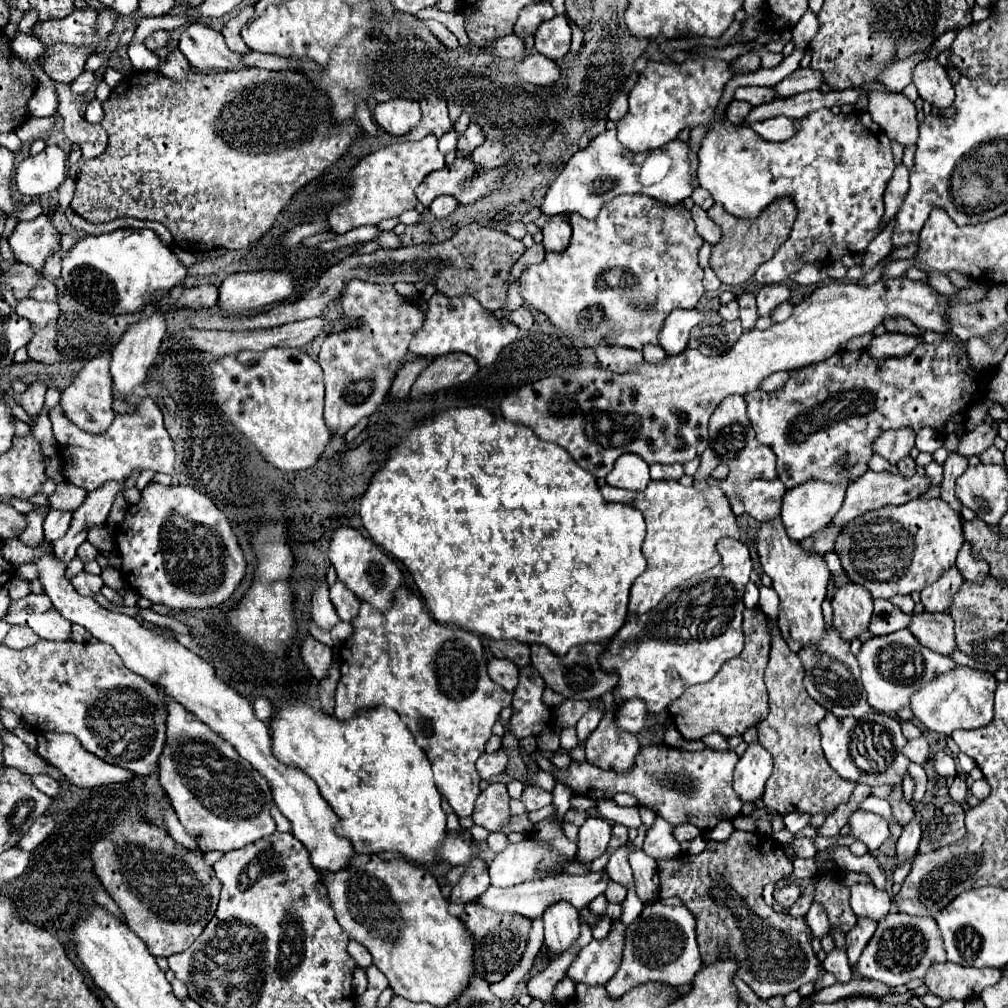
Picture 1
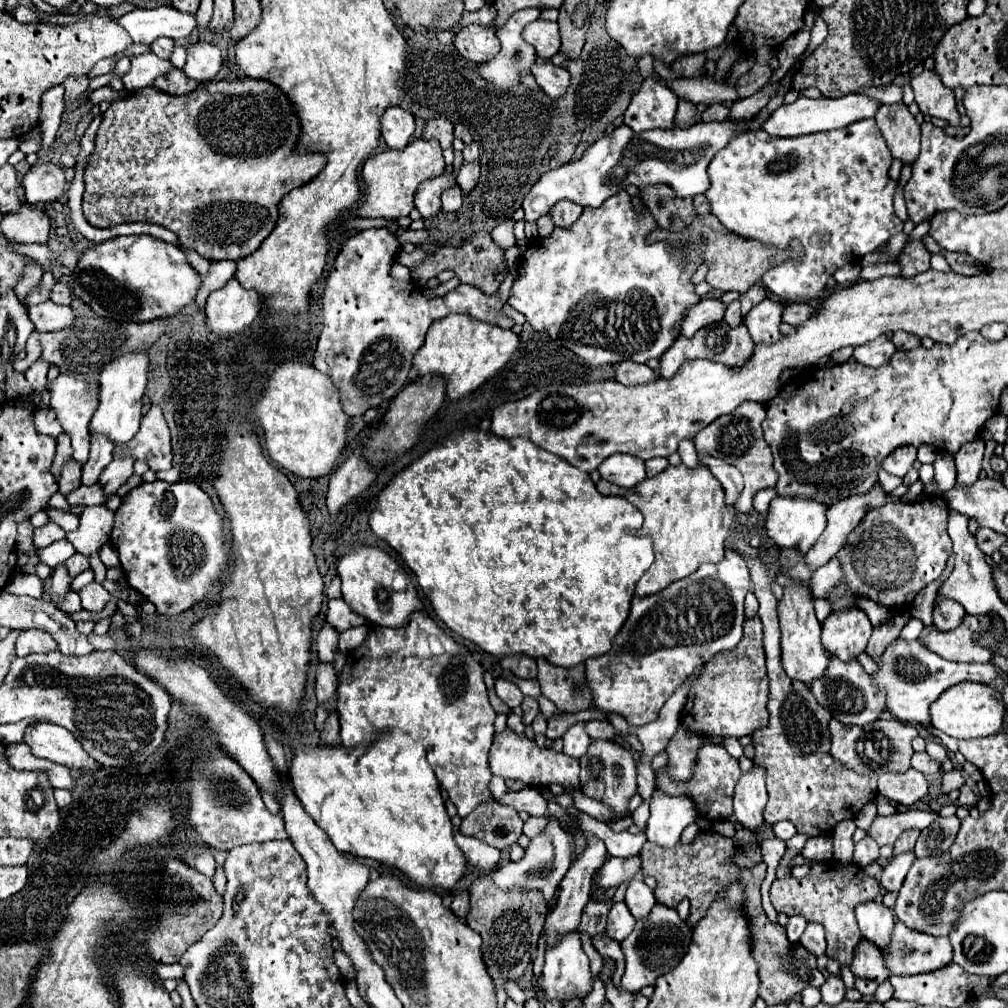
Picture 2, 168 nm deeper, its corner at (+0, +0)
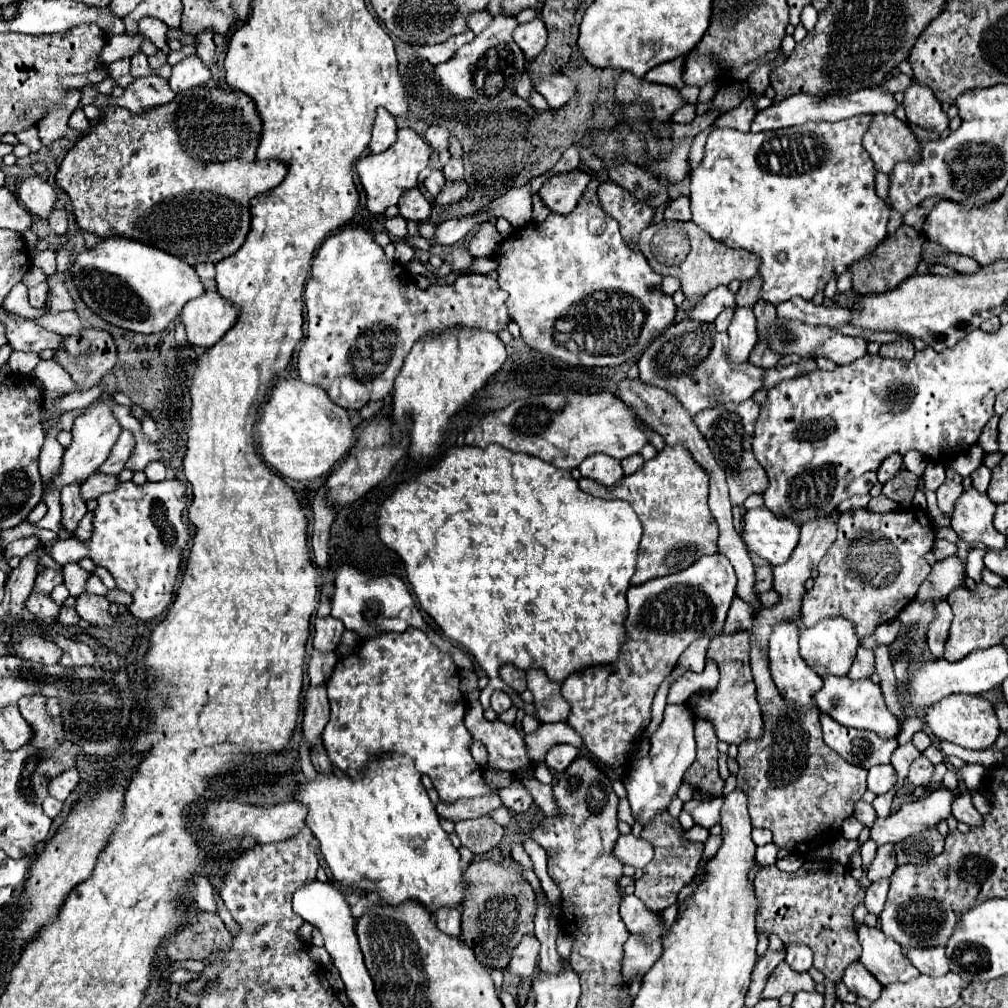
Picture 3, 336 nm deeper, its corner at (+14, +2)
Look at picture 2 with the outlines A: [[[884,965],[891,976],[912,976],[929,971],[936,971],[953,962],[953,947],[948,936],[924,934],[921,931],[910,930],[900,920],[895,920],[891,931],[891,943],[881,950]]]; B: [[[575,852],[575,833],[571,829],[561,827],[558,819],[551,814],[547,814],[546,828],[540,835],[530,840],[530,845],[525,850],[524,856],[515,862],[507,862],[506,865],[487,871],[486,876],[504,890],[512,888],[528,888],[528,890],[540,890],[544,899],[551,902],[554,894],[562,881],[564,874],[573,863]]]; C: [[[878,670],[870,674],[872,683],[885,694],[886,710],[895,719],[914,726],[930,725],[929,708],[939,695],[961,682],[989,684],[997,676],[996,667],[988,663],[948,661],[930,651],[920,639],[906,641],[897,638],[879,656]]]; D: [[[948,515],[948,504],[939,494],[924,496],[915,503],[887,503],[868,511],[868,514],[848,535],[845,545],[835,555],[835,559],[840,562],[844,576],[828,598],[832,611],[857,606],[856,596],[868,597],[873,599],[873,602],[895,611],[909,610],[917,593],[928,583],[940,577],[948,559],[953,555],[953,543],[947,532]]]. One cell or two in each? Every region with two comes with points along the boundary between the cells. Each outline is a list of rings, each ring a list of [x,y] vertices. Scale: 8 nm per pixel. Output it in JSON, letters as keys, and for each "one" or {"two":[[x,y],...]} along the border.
{"A":"one","B":"one","C":"one","D":"one"}

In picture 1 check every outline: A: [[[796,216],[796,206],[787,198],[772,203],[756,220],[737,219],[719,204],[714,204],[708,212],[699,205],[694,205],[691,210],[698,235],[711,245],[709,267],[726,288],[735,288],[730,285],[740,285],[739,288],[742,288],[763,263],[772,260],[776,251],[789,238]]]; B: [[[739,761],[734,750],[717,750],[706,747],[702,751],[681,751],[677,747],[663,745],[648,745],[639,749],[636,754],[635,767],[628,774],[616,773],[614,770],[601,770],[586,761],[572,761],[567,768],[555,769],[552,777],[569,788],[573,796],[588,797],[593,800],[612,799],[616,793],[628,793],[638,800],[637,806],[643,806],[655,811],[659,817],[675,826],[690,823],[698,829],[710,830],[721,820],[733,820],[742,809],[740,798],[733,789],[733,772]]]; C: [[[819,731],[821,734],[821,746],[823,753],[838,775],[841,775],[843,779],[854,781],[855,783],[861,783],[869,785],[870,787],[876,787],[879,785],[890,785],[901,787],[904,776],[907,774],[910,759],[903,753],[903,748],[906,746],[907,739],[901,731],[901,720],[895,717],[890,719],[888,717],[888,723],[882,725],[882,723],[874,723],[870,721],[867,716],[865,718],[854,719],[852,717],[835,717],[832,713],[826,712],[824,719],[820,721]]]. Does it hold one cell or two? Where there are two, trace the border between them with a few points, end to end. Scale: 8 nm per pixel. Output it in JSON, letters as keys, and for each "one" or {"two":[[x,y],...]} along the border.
{"A":{"two":[[707,212],[707,216],[719,228],[720,232],[719,239],[711,246]]},"B":"one","C":"one"}

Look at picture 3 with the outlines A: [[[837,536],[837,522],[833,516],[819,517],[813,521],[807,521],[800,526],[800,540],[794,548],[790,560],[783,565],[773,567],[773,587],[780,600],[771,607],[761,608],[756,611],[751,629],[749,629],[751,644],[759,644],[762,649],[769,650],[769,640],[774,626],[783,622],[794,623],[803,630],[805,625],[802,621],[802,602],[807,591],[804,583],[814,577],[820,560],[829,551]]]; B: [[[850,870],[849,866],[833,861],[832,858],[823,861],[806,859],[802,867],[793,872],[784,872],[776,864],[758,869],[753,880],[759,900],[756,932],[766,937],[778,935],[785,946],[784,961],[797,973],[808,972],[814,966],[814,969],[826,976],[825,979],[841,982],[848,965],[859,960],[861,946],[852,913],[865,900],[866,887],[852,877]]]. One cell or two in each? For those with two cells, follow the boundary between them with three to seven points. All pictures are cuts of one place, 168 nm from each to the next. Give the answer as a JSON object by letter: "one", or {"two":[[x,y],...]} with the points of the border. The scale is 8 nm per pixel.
{"A":"one","B":{"two":[[785,947],[789,944],[804,944],[812,952],[813,965]]}}

